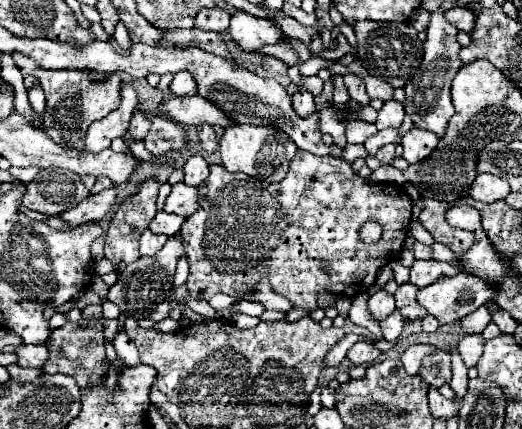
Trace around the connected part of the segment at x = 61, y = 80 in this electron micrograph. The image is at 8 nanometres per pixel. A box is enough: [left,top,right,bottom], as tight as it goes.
[35,69,121,151]

